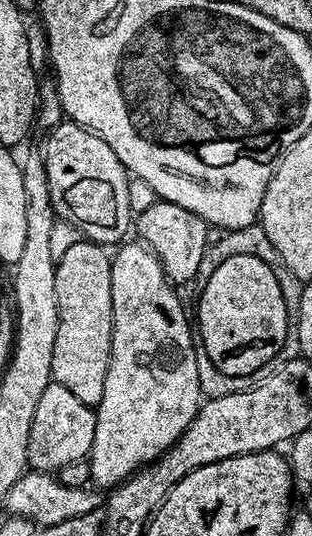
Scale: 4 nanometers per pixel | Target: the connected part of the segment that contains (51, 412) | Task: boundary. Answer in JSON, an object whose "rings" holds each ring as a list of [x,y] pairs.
{"rings":[[[51,380],[48,387],[44,387],[44,395],[40,395],[40,403],[36,403],[36,415],[32,415],[32,427],[28,435],[28,465],[34,471],[57,471],[68,467],[68,463],[76,463],[89,458],[90,448],[92,447],[92,439],[96,435],[96,412],[91,406],[80,403],[80,399],[76,399],[76,395],[72,395],[72,391],[68,391],[68,387],[64,387],[60,383]]]}

